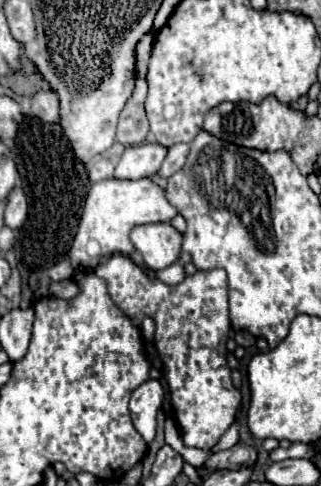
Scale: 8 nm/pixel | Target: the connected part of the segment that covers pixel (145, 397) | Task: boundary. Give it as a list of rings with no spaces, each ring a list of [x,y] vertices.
[[[157,379],[145,381],[141,387],[137,387],[131,395],[129,409],[133,417],[135,429],[143,435],[147,443],[151,443],[156,435],[157,427],[157,409],[163,403],[163,387]]]

